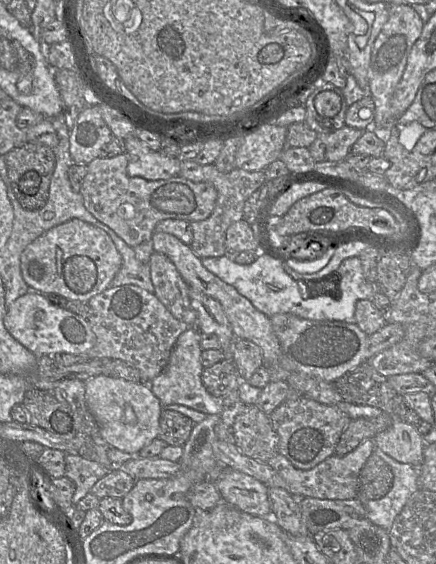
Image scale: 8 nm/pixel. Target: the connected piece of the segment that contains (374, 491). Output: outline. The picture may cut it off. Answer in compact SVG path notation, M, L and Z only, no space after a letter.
M373 452L360 470L357 497L361 502L380 499L388 493L392 482L389 466Z

